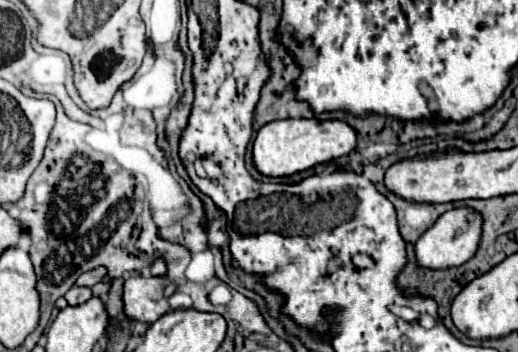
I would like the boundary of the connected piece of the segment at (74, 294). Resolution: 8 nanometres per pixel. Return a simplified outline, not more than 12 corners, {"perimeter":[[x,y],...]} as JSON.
{"perimeter":[[71,287],[65,293],[69,305],[81,305],[89,301],[91,289]]}

